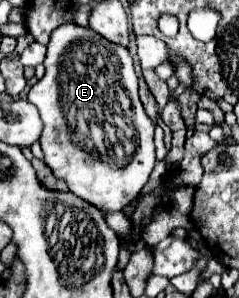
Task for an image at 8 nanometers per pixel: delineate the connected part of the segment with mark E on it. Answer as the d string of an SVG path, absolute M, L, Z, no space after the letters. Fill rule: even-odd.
M70 20L58 26L58 30L50 36L44 68L44 78L40 78L28 92L28 100L38 108L44 124L40 136L44 162L58 178L68 182L68 190L76 196L94 204L102 212L122 210L146 186L156 162L154 122L142 108L138 76L128 50L108 42L92 28L78 26ZM70 116L90 116L96 124L118 124L118 128L124 128L124 140L120 146L126 152L126 144L130 144L130 158L126 158L126 166L94 158L90 152L78 148L72 142Z

